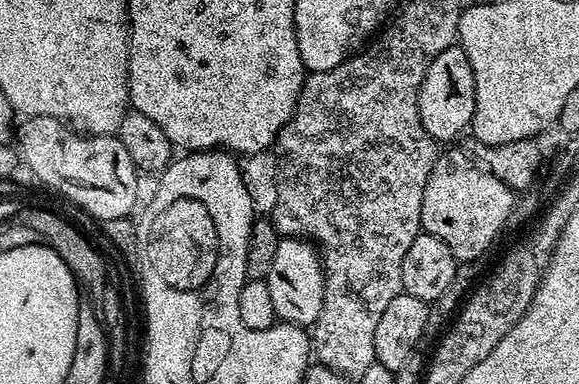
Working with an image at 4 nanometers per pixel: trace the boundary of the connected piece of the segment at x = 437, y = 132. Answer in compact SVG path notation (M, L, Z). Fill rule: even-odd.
M459 43L451 44L442 50L442 54L438 54L438 58L428 63L426 74L422 78L418 110L426 134L430 134L437 142L443 142L452 140L463 132L467 133L474 118L475 101L474 70L470 66L470 58L466 58L466 50L462 50Z

